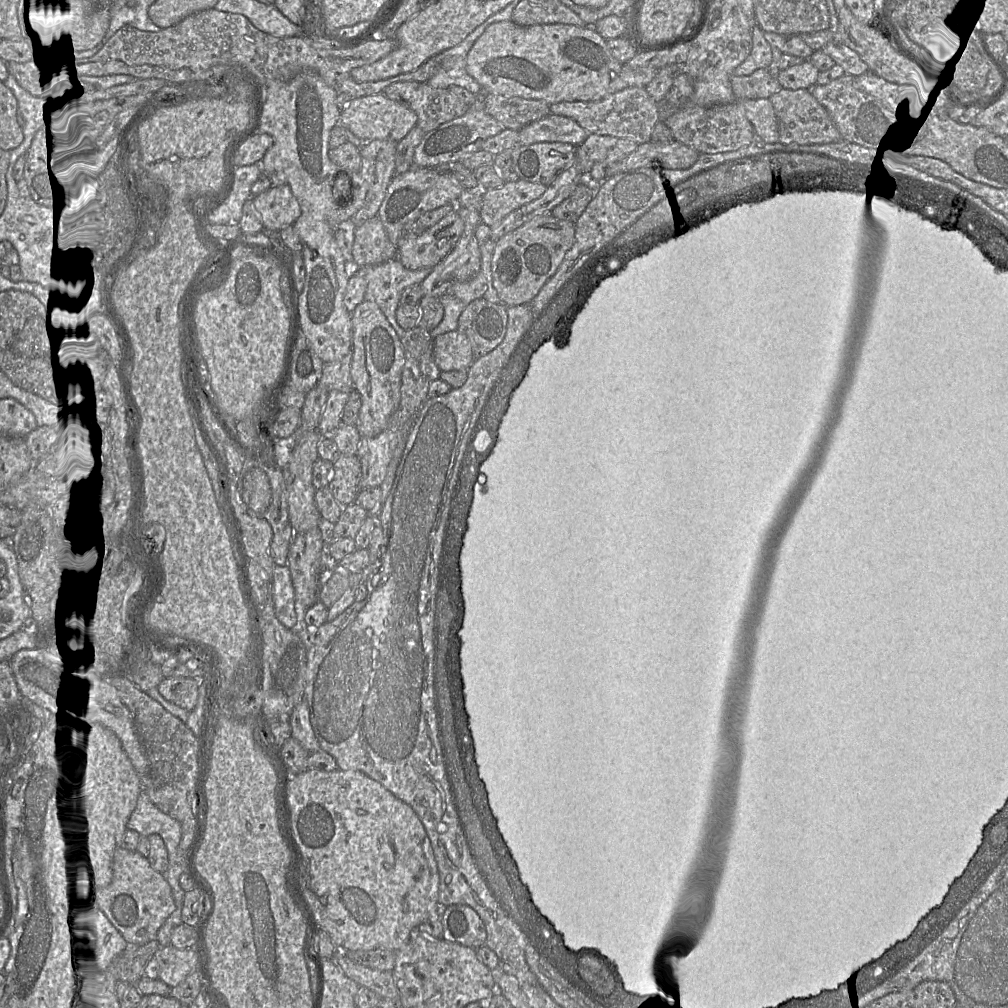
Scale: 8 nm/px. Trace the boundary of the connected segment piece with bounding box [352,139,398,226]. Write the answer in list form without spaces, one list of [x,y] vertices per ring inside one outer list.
[[[375,139],[364,142],[360,148],[362,157],[360,174],[368,185],[366,201],[352,218],[356,226],[378,216],[387,188],[395,174],[397,143],[392,140]]]

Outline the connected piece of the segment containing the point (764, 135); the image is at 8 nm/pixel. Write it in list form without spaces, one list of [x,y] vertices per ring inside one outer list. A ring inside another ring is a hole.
[[[769,98],[739,100],[755,136],[766,143],[779,142],[778,122]]]

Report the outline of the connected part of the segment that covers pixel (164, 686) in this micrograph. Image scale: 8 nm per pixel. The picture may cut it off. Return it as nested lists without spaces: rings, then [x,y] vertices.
[[[163,678],[157,686],[167,701],[191,712],[198,699],[199,680],[193,678]]]

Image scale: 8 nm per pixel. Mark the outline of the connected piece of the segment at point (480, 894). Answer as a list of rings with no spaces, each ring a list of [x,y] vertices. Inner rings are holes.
[[[529,304],[510,306],[507,313],[508,325],[503,341],[491,352],[472,362],[467,370],[467,380],[461,387],[428,398],[415,420],[390,493],[375,511],[376,523],[386,537],[386,551],[378,564],[376,587],[362,601],[355,601],[334,620],[326,621],[320,627],[303,628],[298,632],[298,637],[306,650],[304,699],[320,748],[336,760],[337,769],[364,773],[413,809],[426,830],[437,863],[439,907],[460,904],[475,910],[486,928],[485,945],[498,957],[498,971],[536,986],[537,979],[525,959],[527,939],[490,895],[473,864],[459,827],[437,738],[433,694],[433,618],[438,559],[451,492],[466,440],[486,394],[520,336],[533,320]]]

